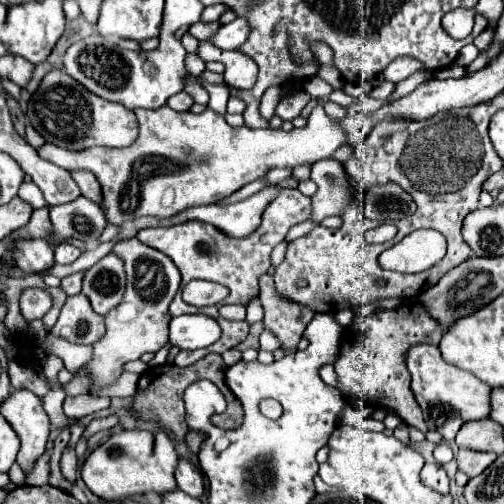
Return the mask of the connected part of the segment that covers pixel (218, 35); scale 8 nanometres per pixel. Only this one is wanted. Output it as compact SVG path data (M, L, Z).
M236 18L234 22L220 26L220 28L208 38L208 42L212 42L214 46L218 46L218 48L222 48L222 50L238 50L238 48L244 44L244 40L246 40L248 34L250 34L250 28L248 28L246 20Z

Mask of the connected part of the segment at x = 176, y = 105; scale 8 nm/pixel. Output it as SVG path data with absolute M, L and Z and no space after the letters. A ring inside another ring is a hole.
M180 92L180 94L172 96L166 104L168 104L172 110L190 110L190 106L194 104L194 100L192 100L192 96L190 96L190 94Z

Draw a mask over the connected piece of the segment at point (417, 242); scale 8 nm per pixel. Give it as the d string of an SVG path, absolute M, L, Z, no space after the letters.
M419 229L382 252L378 262L386 270L414 274L434 266L445 254L446 239L440 232Z

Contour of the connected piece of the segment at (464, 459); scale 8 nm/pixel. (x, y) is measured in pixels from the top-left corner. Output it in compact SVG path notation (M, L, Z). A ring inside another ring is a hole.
M466 448L458 452L458 468L466 472L470 478L482 474L494 460L496 460L496 454L490 454L490 452L476 452Z

